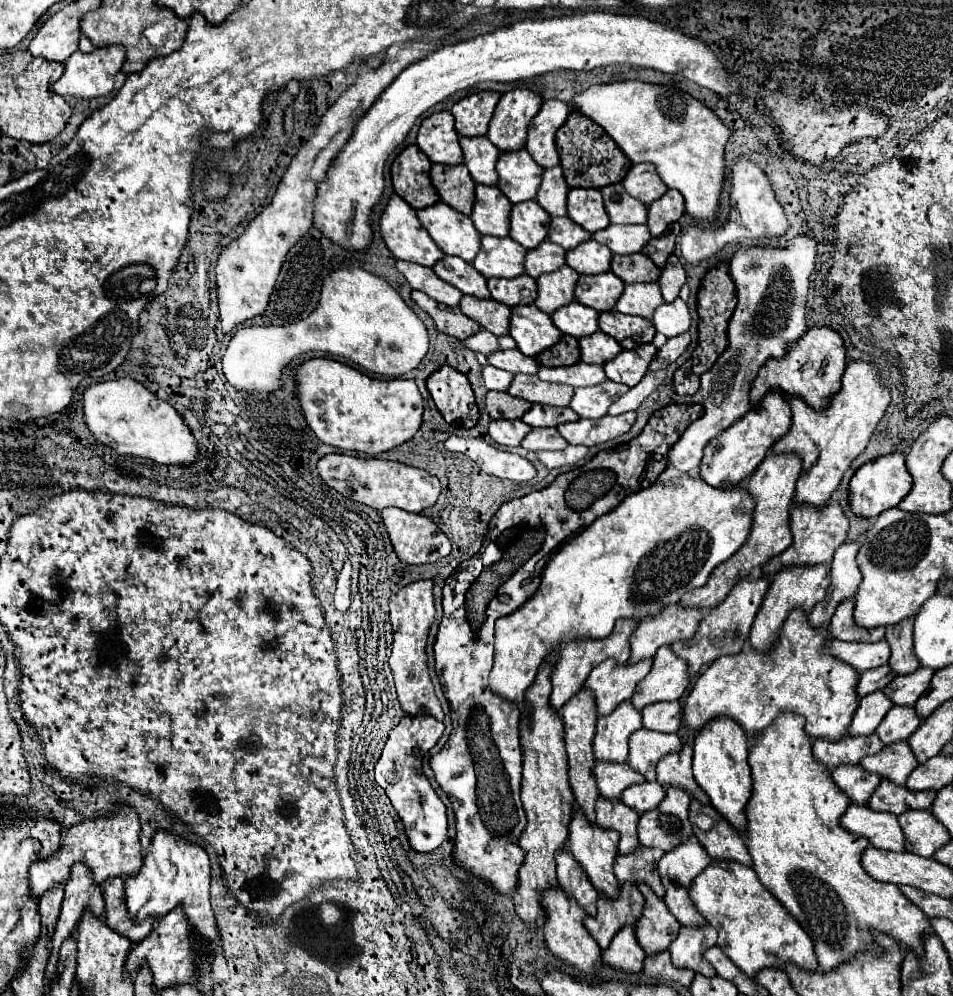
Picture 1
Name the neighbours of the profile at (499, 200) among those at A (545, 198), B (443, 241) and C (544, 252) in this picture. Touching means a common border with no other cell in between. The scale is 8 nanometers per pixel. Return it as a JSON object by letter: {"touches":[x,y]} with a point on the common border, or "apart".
{"A":"apart","B":{"touches":[475,225]},"C":"apart"}

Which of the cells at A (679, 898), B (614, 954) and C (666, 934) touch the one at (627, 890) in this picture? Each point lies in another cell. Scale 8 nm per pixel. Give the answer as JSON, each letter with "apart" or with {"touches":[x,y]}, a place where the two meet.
{"A":"apart","B":{"touches":[615,934]},"C":{"touches":[643,902]}}

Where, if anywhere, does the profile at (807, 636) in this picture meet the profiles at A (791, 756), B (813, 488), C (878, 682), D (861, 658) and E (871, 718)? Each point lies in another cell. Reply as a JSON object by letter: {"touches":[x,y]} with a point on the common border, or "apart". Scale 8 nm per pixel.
{"A":{"touches":[780,714]},"B":"apart","C":{"touches":[856,685]},"D":{"touches":[838,658]},"E":{"touches":[852,714]}}

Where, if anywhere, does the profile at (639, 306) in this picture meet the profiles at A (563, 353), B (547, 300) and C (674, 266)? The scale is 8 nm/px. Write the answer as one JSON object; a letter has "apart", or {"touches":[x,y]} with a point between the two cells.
{"A":"apart","B":"apart","C":{"touches":[660,292]}}

